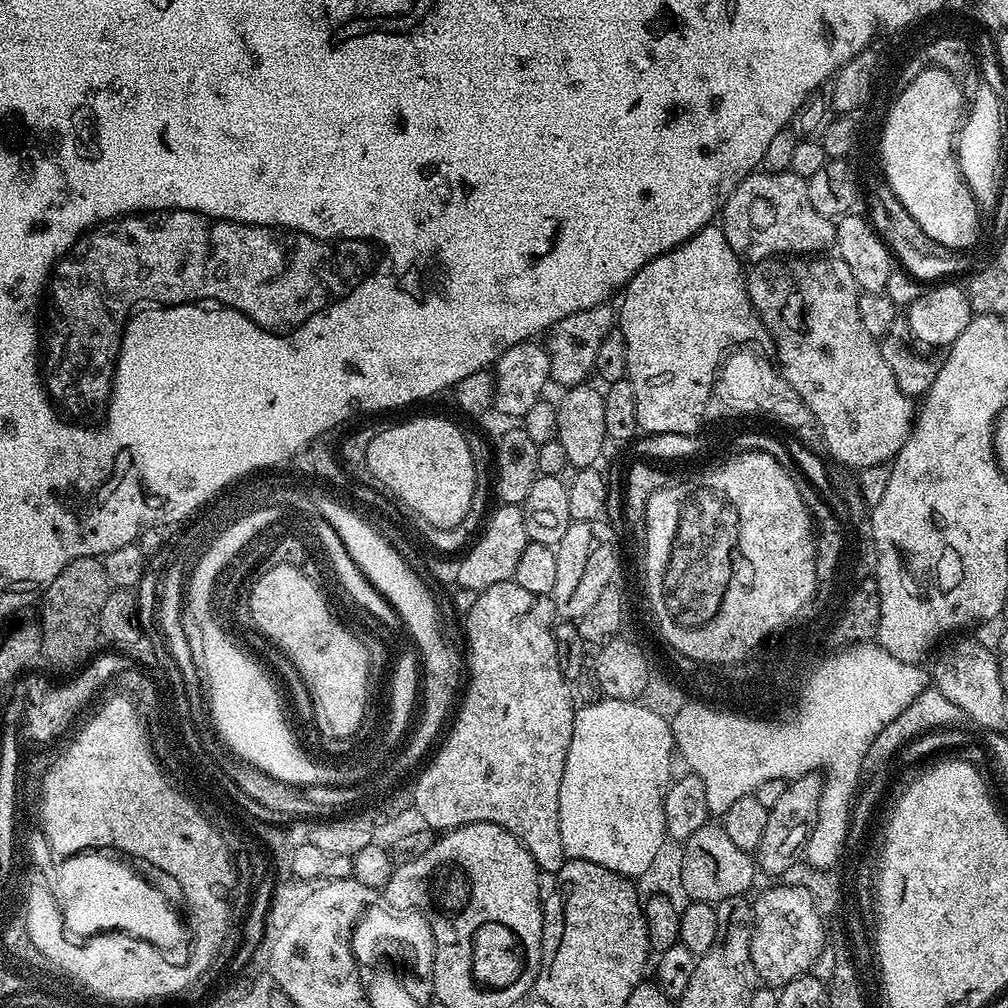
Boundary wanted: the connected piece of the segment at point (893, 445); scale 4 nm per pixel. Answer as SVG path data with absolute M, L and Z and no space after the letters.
M824 254L819 258L769 258L753 263L747 269L746 279L750 302L759 314L761 322L764 323L764 331L769 332L772 336L775 363L782 369L785 382L794 388L802 402L812 411L816 424L821 430L820 440L828 447L829 454L838 463L845 464L844 468L848 470L888 464L895 460L898 450L902 450L906 438L912 432L914 400L913 397L902 394L902 390L898 390L898 382L894 382L894 374L890 374L890 366L886 366L886 358L882 358L880 353L877 337L870 335L866 331L866 326L862 326L862 317L858 314L858 298L862 293L860 287L854 282L854 274L850 274L850 266L846 266L846 262L842 262L832 254Z

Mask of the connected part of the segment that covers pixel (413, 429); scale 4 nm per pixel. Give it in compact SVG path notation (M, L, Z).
M420 416L417 420L404 420L400 425L389 426L369 444L365 454L367 470L372 471L371 479L384 480L384 485L391 486L416 512L424 512L427 520L437 520L442 526L455 520L469 519L471 498L475 490L474 458L470 456L464 432L456 429L448 420L440 416Z

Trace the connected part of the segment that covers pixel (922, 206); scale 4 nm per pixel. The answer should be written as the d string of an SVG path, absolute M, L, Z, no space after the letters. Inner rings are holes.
M923 72L920 80L915 80L905 91L904 97L898 100L896 112L890 113L888 136L878 141L880 160L884 163L884 176L888 179L891 195L906 206L910 218L926 230L926 234L934 241L944 242L942 246L953 250L968 250L976 240L976 231L980 228L982 213L977 208L974 198L970 194L964 175L960 173L960 162L956 158L956 142L952 137L952 123L954 110L963 108L966 98L958 94L951 85L951 80L944 77L944 72Z

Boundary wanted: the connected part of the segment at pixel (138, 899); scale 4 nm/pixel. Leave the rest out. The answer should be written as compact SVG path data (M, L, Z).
M98 850L77 853L74 856L65 857L65 860L60 862L58 870L55 869L53 873L54 880L51 888L57 895L57 899L60 900L61 908L64 909L67 928L71 929L72 935L95 933L97 928L111 928L112 925L119 925L120 928L132 928L132 932L136 932L136 928L140 928L140 932L144 932L144 936L168 936L168 944L160 944L160 946L164 946L164 948L173 946L180 938L180 926L174 922L172 912L168 910L166 902L162 900L162 896L158 892L152 892L142 880L132 876L128 870L120 868L121 862L121 859Z

